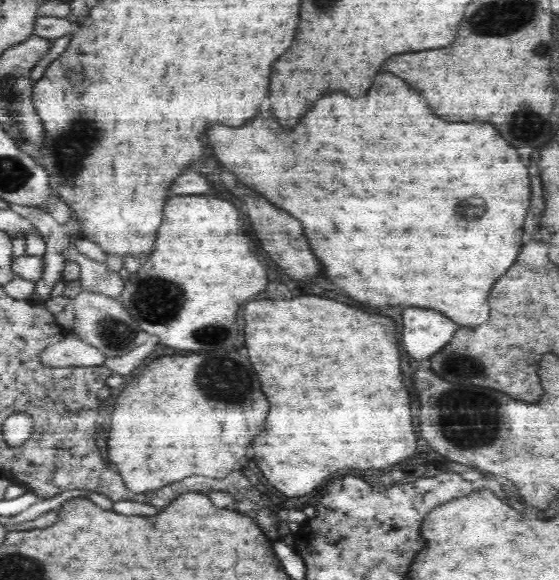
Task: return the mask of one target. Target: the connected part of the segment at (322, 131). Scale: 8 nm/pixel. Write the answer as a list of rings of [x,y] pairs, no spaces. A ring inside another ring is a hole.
[[[385,72],[385,74],[377,74],[373,86],[369,88],[369,92],[365,96],[353,98],[353,96],[345,96],[341,90],[335,90],[331,94],[317,98],[309,106],[309,110],[303,114],[301,122],[297,122],[297,126],[293,126],[293,128],[283,128],[273,114],[267,114],[267,116],[257,114],[251,122],[247,122],[239,128],[223,126],[223,124],[209,124],[205,136],[207,136],[215,156],[219,158],[219,162],[225,168],[229,168],[231,172],[235,172],[237,178],[245,186],[255,184],[257,188],[253,188],[253,190],[257,190],[271,204],[287,210],[291,216],[295,216],[303,222],[307,242],[309,242],[317,262],[321,264],[321,272],[323,272],[325,280],[329,284],[333,284],[335,288],[339,288],[343,294],[347,294],[351,300],[363,302],[371,308],[393,306],[393,304],[435,308],[435,310],[441,310],[443,314],[451,316],[451,320],[455,320],[459,324],[471,324],[471,326],[487,320],[487,316],[489,316],[489,304],[487,304],[489,290],[493,288],[495,280],[503,272],[507,272],[507,268],[515,262],[519,248],[523,244],[521,242],[523,216],[527,212],[529,194],[531,194],[527,168],[521,164],[515,148],[505,138],[501,138],[499,132],[491,124],[469,122],[467,130],[465,130],[465,124],[461,124],[461,122],[445,122],[429,110],[425,98],[419,92],[415,92],[399,76]],[[475,198],[483,200],[481,206],[485,206],[485,212],[481,216],[467,216],[465,214],[469,210],[467,200],[475,200]]]

